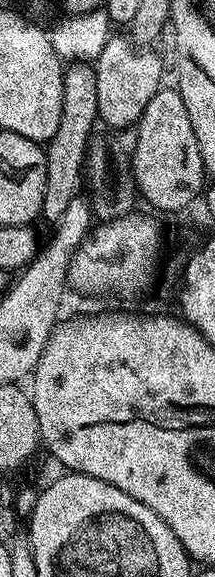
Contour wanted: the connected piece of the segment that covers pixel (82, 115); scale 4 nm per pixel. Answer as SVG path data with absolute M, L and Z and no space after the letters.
M73 63L63 70L63 111L57 135L46 142L47 174L45 175L45 199L43 200L42 220L54 223L65 215L65 207L80 196L79 180L83 177L83 160L87 157L87 144L91 141L91 132L95 121L100 120L97 103L97 79L92 68Z

